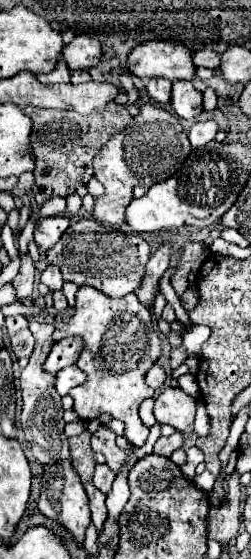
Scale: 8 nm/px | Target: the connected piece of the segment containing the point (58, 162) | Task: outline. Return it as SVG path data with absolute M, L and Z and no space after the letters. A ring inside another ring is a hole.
M111 102L105 114L81 116L77 112L37 110L33 106L25 106L25 114L29 114L33 120L31 148L35 156L35 184L31 192L37 206L43 206L53 196L67 198L77 190L77 186L87 184L93 178L93 156L132 119L129 112L117 102Z

